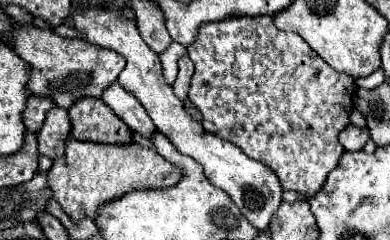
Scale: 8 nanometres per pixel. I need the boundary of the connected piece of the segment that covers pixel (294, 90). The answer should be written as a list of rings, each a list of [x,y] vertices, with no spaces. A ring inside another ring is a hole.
[[[243,16],[201,24],[187,54],[195,64],[189,100],[203,114],[203,128],[239,146],[249,158],[269,166],[285,190],[301,192],[307,198],[315,196],[345,152],[339,142],[339,132],[351,124],[349,116],[357,90],[355,80],[329,68],[299,34],[279,30],[271,16]]]

